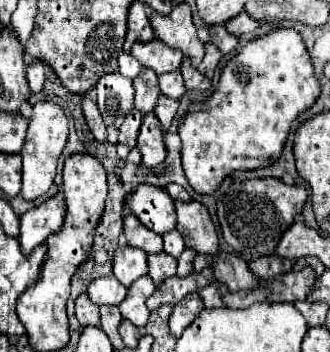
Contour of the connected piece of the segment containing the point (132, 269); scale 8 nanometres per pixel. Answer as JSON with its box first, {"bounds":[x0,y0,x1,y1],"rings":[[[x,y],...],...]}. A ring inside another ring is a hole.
{"bounds":[112,245,148,287],"rings":[[[130,245],[118,247],[114,251],[114,261],[112,261],[112,271],[114,277],[124,285],[130,287],[132,281],[136,281],[138,277],[148,273],[148,265],[146,265],[146,253],[142,253],[140,249],[134,249]]]}

